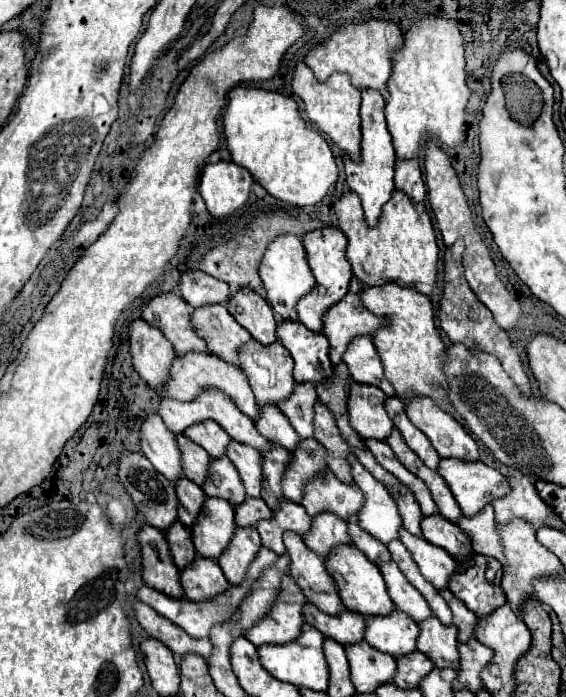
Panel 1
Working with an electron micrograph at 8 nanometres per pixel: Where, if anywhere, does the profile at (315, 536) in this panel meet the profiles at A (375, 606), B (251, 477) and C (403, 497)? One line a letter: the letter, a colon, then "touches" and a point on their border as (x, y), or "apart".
A: touches (336, 547)
B: apart
C: apart

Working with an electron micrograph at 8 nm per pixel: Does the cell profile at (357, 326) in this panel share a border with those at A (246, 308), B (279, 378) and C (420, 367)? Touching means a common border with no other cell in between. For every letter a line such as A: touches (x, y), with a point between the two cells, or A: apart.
A: apart
B: apart
C: touches (371, 312)

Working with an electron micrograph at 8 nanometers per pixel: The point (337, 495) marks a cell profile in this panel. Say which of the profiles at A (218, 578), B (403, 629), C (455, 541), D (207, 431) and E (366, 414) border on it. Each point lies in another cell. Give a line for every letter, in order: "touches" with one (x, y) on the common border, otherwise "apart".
A: apart
B: apart
C: apart
D: apart
E: apart

